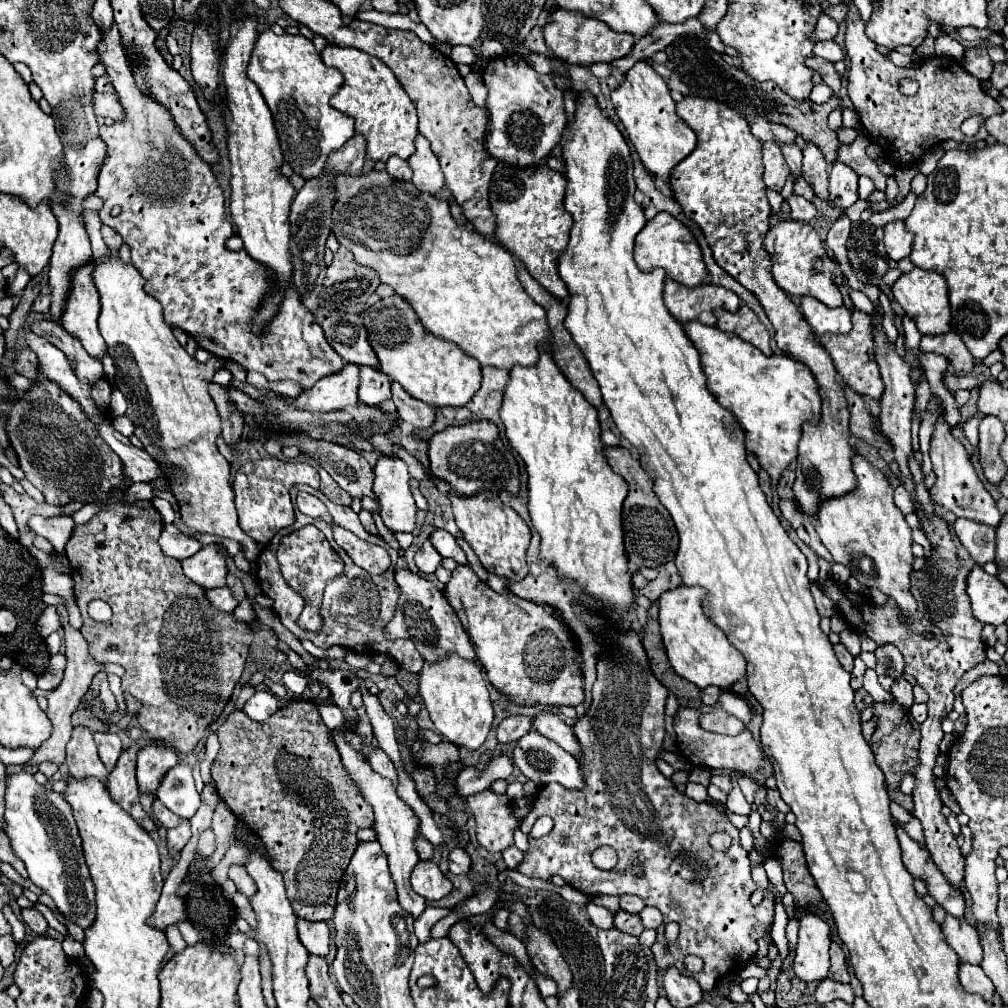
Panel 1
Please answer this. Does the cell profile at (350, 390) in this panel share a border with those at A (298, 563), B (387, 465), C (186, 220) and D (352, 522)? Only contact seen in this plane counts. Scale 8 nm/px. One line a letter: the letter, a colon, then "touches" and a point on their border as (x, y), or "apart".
A: apart
B: apart
C: touches (325, 377)
D: apart

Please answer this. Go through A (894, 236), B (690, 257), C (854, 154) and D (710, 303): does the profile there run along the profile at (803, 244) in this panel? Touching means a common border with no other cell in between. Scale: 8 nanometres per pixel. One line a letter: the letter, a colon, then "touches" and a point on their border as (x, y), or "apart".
A: apart
B: apart
C: apart
D: apart

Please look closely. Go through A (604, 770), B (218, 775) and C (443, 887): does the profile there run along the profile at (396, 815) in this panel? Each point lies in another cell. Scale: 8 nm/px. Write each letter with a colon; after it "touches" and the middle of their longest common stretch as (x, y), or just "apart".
A: apart
B: touches (352, 778)
C: touches (411, 885)

